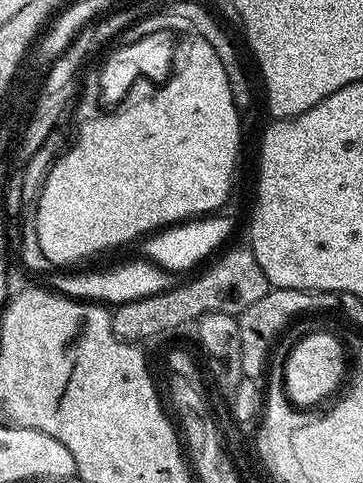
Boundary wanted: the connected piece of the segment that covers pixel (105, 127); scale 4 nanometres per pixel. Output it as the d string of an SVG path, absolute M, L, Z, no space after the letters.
M193 37L193 42L188 46L188 55L184 63L165 81L157 84L151 80L135 82L130 92L120 101L120 105L109 109L107 112L100 112L89 117L81 128L80 135L74 138L70 152L66 152L64 162L57 167L56 174L51 174L46 179L42 188L41 198L37 204L37 230L38 241L42 251L51 265L56 268L71 267L71 262L80 262L83 258L92 258L103 250L112 250L115 246L124 246L127 242L143 239L145 236L163 230L176 223L187 222L188 219L196 219L201 216L211 215L219 211L220 205L228 198L232 190L232 177L236 174L236 157L240 154L240 119L242 114L236 110L234 99L230 92L230 83L226 78L226 71L218 58L218 53L206 42L206 40Z

